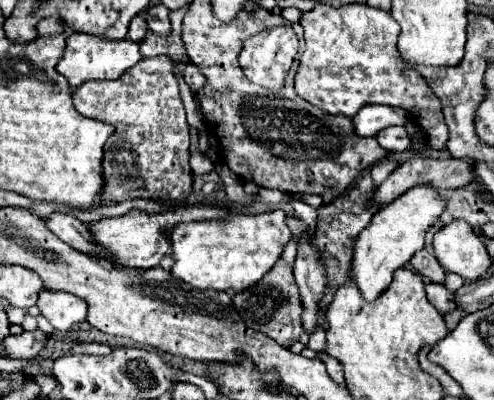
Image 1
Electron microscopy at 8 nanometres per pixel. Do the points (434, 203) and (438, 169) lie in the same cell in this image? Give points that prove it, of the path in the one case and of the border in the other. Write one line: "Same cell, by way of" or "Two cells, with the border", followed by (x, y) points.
Two cells, with the border (377, 208), (387, 206), (387, 204), (396, 200), (401, 194), (408, 192), (413, 186), (426, 184), (428, 187), (436, 188), (439, 191)

